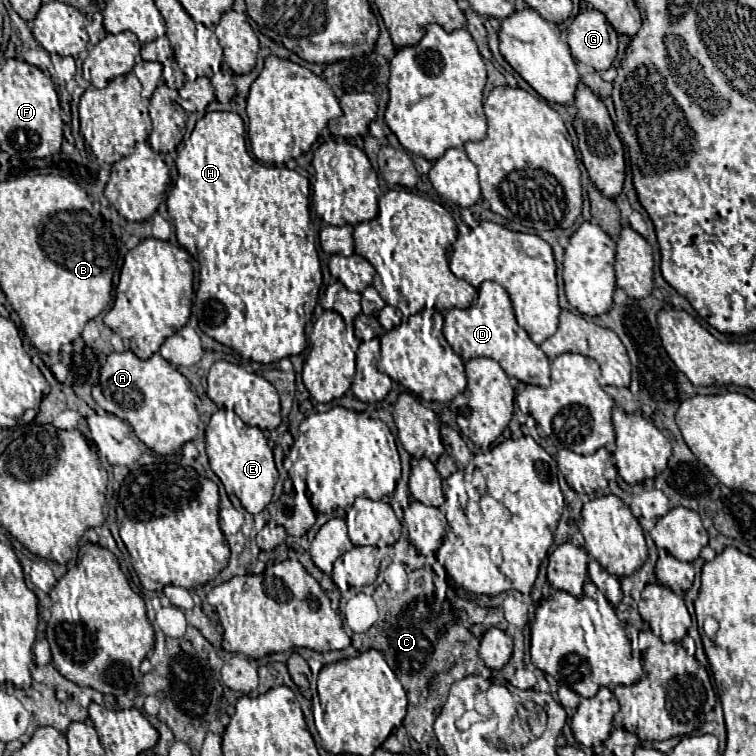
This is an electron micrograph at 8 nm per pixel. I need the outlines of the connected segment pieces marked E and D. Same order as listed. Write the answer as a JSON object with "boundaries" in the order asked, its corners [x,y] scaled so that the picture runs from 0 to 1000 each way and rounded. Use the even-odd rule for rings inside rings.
{"boundaries":[[[[291,540],[288,545],[280,548],[272,563],[271,586],[278,619],[296,640],[308,669],[312,672],[312,660],[315,660],[325,677],[331,680],[347,677],[360,661],[365,624],[368,624],[360,606],[360,593],[354,590],[354,582],[347,574],[347,569],[323,561],[307,542]],[[307,656],[312,656],[312,660],[307,661]]],[[[638,373],[632,384],[632,397],[624,407],[619,410],[598,407],[590,413],[587,447],[614,479],[643,471],[643,474],[661,479],[664,489],[675,500],[690,503],[693,508],[709,508],[709,511],[728,508],[728,476],[701,450],[696,437],[685,431],[672,386],[656,373]]]]}

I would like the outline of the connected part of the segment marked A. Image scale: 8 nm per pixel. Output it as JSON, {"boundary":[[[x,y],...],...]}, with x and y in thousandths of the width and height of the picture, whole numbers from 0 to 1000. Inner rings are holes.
{"boundary":[[[167,463],[161,468],[148,466],[143,471],[140,481],[132,489],[132,505],[124,511],[122,524],[124,524],[127,534],[135,537],[140,545],[167,556],[175,563],[175,569],[183,577],[183,582],[188,582],[206,601],[230,601],[246,585],[259,579],[262,558],[265,558],[265,550],[259,545],[259,537],[257,537],[257,526],[259,524],[251,516],[251,505],[222,476],[217,476],[212,468],[204,468],[196,476],[185,476],[172,463]]]}

